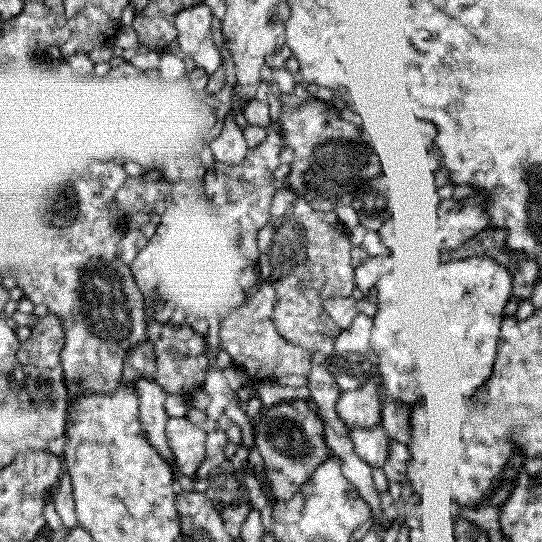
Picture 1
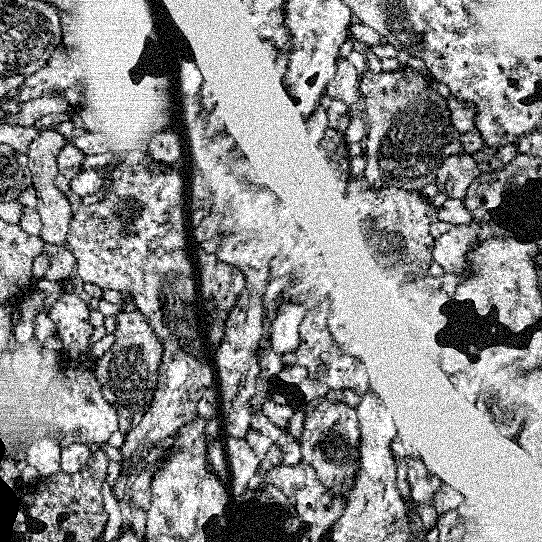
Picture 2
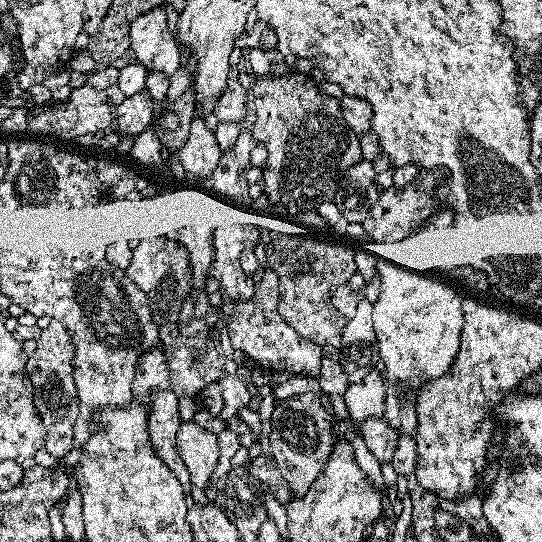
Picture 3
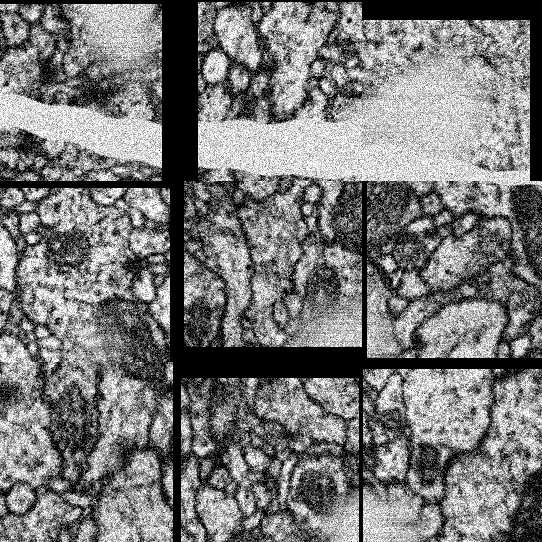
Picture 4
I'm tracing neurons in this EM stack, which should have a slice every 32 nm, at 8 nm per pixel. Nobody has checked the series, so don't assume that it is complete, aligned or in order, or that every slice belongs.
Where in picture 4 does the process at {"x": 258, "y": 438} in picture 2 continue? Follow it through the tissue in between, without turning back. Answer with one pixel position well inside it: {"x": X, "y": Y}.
{"x": 248, "y": 503}

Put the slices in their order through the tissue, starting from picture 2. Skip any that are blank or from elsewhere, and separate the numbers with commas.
2, 4, 3, 1

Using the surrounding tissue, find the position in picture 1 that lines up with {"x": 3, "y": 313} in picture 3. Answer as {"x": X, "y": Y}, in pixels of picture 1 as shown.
{"x": 3, "y": 298}

